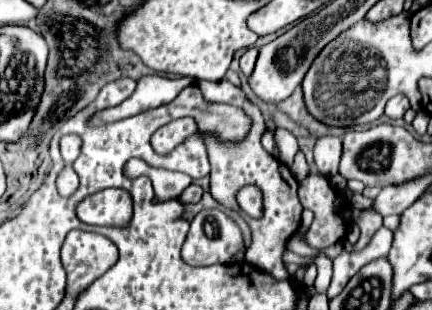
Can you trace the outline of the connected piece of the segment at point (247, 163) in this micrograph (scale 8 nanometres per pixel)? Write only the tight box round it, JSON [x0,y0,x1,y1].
[197,80,303,280]

